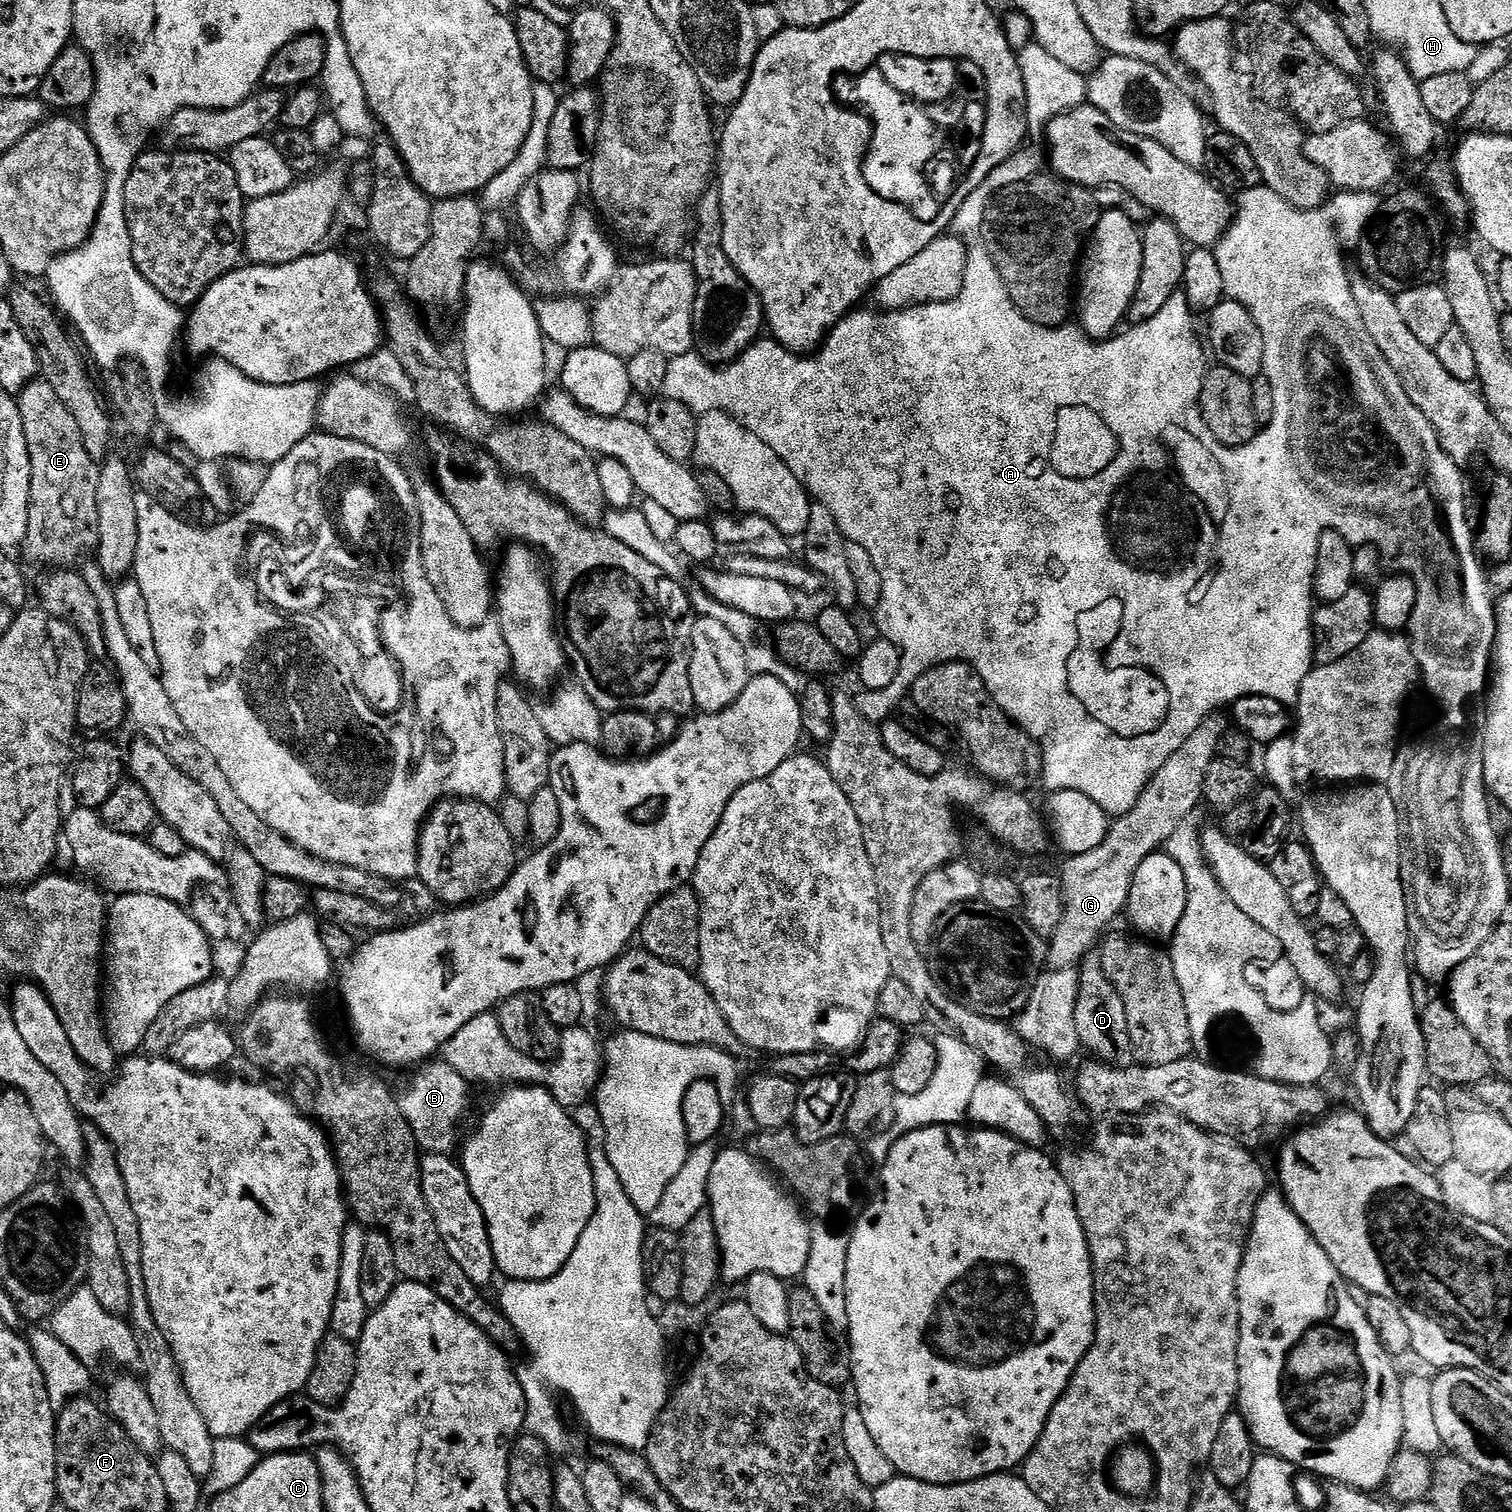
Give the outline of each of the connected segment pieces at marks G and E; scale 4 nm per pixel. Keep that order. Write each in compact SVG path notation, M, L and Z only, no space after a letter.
M1213 714L1205 718L1202 726L1198 726L1198 730L1194 730L1194 734L1190 734L1190 738L1186 738L1186 742L1182 742L1182 746L1178 746L1174 754L1170 754L1166 766L1162 766L1162 770L1158 770L1158 774L1152 776L1152 780L1140 795L1140 801L1135 807L1131 808L1125 816L1117 816L1111 821L1106 838L1102 838L1102 846L1094 846L1094 850L1089 850L1087 854L1078 854L1063 861L1064 869L1059 869L1058 875L1060 885L1064 888L1064 913L1062 920L1058 922L1058 930L1054 930L1054 934L1047 941L1046 964L1051 971L1076 968L1084 957L1101 943L1102 937L1109 931L1107 928L1119 916L1121 919L1122 913L1127 909L1130 882L1134 882L1134 874L1138 874L1138 866L1142 866L1142 862L1146 862L1150 854L1161 851L1162 846L1167 845L1168 839L1174 834L1174 830L1178 830L1178 826L1191 817L1188 815L1196 807L1201 807L1206 770L1210 770L1212 763L1218 759L1220 739L1230 728L1229 717L1225 716Z
M37 378L22 390L16 405L22 414L22 430L26 434L26 446L30 450L30 522L22 545L23 559L29 565L37 564L43 570L72 570L87 561L98 546L98 478L100 464L86 451L82 443L82 430L70 410L58 398L54 386L43 378Z

